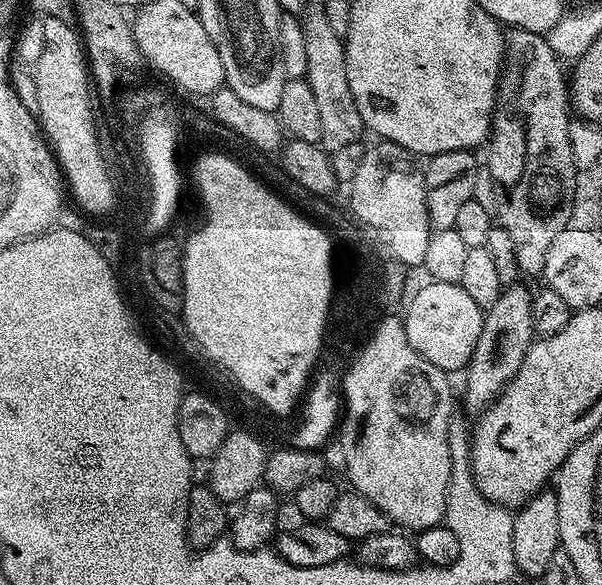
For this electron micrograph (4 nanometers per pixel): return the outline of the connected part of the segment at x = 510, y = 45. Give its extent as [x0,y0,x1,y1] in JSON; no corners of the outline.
[487,28,578,277]

